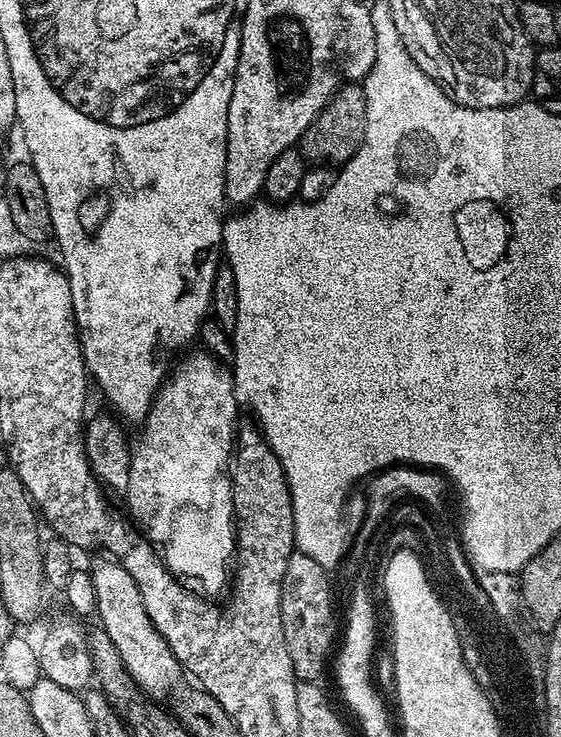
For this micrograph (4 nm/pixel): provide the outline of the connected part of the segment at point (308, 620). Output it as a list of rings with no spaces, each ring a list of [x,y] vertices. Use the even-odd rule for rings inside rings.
[[[296,550],[293,551],[290,562],[286,562],[286,574],[282,578],[282,594],[280,595],[280,609],[282,610],[282,634],[286,634],[286,650],[290,650],[290,662],[294,662],[294,674],[297,681],[316,682],[321,678],[324,667],[329,667],[330,654],[334,645],[328,641],[331,636],[332,618],[328,615],[328,608],[334,604],[332,584],[324,586],[324,568],[314,562],[306,553]]]

